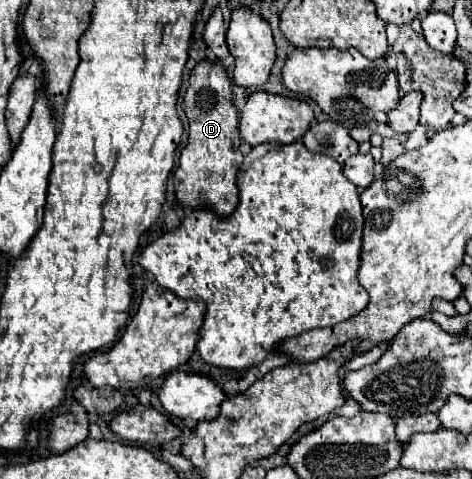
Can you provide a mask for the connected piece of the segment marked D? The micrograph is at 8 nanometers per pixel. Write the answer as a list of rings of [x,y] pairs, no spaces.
[[[200,61],[188,79],[184,95],[184,113],[188,119],[188,143],[180,153],[178,169],[174,171],[176,203],[180,207],[200,207],[200,191],[206,189],[206,207],[218,217],[228,217],[238,205],[236,173],[242,165],[238,151],[242,139],[238,131],[238,111],[232,105],[232,83],[226,69],[218,63]]]

